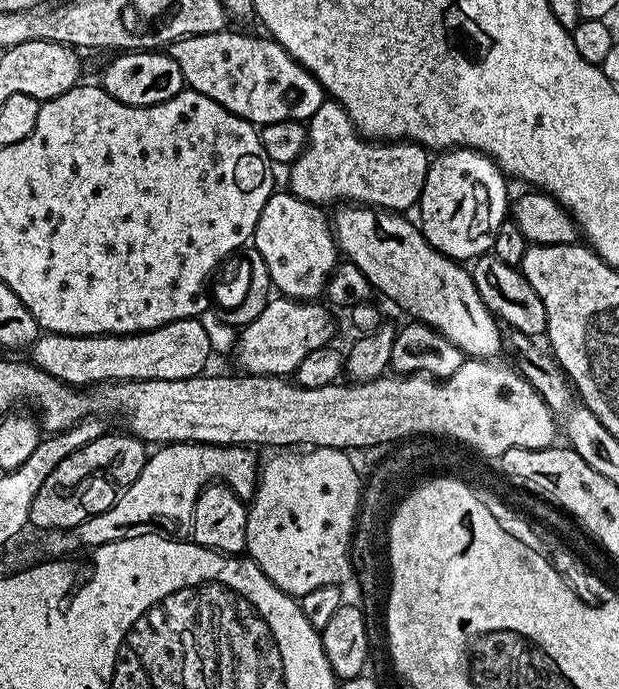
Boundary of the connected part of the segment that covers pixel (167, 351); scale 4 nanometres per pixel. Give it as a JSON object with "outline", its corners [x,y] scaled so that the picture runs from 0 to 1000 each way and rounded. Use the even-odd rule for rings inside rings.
{"outline":[[[312,462],[307,464],[283,464],[268,473],[250,476],[241,482],[220,482],[215,485],[215,488],[108,488],[107,485],[79,482],[76,485],[60,488],[57,499],[50,501],[48,512],[50,511],[50,527],[68,536],[68,538],[71,538],[74,543],[81,543],[87,549],[94,549],[103,557],[113,557],[124,563],[141,563],[157,557],[179,557],[183,554],[192,554],[197,552],[299,552],[309,546],[325,544],[325,541],[334,536],[330,533],[333,533],[336,528],[336,517],[339,518],[339,501],[336,496],[336,486],[326,473],[326,467],[321,462]]]}

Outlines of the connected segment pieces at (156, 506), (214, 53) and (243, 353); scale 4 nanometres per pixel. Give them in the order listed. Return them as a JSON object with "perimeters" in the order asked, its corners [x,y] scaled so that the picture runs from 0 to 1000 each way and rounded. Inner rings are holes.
{"perimeters":[[[[268,644],[254,649],[241,660],[239,669],[229,676],[229,688],[223,688],[220,698],[192,720],[165,746],[152,746],[124,766],[115,768],[113,778],[123,790],[137,790],[142,798],[152,798],[166,790],[195,784],[205,778],[225,774],[228,769],[250,769],[260,775],[291,775],[310,759],[315,729],[331,707],[344,700],[362,702],[394,729],[405,727],[414,716],[417,695],[417,668],[405,649],[363,647],[359,644]]],[[[372,45],[294,54],[270,65],[271,80],[281,84],[281,90],[288,90],[288,102],[294,102],[299,123],[312,134],[333,136],[333,142],[346,142],[352,154],[415,183],[464,174],[498,176],[507,160],[514,160],[514,154],[520,154],[527,142],[525,131],[517,120],[449,60],[426,49],[399,52],[394,46]]],[[[456,428],[435,434],[423,456],[407,459],[402,470],[394,478],[386,478],[378,501],[378,518],[381,517],[383,525],[394,533],[389,536],[402,546],[465,549],[477,541],[481,525],[488,525],[488,520],[494,520],[494,514],[515,505],[532,504],[538,498],[536,486],[543,482],[543,470],[536,466],[535,456],[528,453],[532,448],[522,440],[519,441],[502,435],[467,435],[464,430]]]]}

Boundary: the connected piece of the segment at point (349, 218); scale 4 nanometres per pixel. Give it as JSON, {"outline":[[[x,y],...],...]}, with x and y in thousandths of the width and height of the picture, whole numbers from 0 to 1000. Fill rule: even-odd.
{"outline":[[[556,299],[549,305],[543,319],[540,313],[540,341],[548,364],[554,370],[557,366],[562,370],[557,373],[567,383],[578,386],[578,392],[591,398],[609,425],[616,424],[624,434],[635,435],[649,451],[661,453],[667,466],[691,470],[704,482],[711,482],[733,502],[740,502],[751,518],[801,520],[809,515],[809,466],[796,459],[785,438],[779,438],[779,427],[772,427],[763,408],[763,396],[754,388],[745,386],[724,372],[716,372],[706,360],[695,357],[677,329],[667,321],[664,325],[658,319],[658,312],[593,299]]]}

